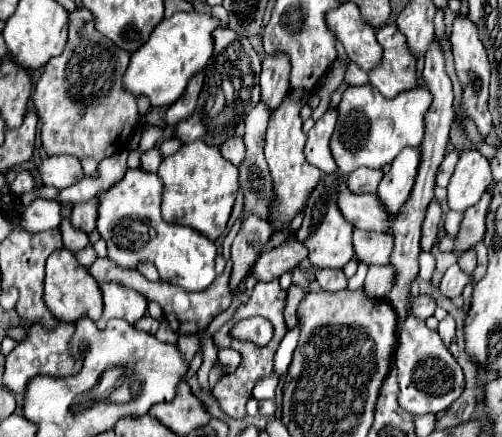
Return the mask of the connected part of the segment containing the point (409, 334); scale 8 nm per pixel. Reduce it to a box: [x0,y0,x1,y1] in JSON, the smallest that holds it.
[396,313,464,415]

